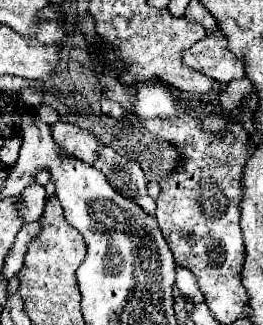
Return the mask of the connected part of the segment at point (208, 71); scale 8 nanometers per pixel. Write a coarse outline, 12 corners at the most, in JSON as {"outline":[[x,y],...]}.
{"outline":[[207,36],[183,62],[217,82],[245,76],[225,36]]}

